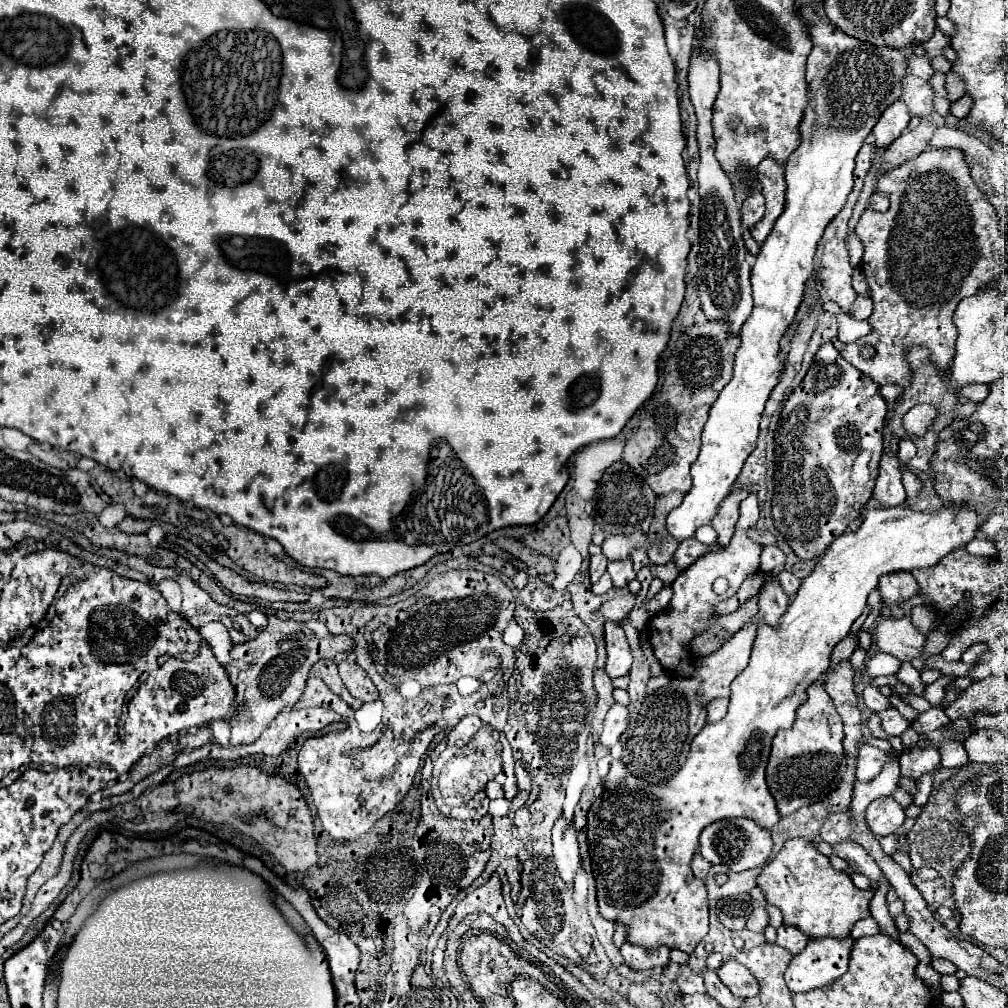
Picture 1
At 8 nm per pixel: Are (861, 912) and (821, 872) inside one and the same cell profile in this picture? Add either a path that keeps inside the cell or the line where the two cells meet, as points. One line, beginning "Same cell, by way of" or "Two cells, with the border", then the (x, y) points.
Same cell, by way of (837, 907), (815, 892)

